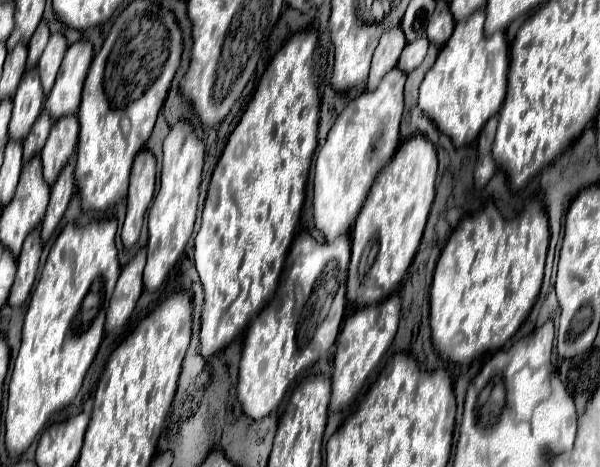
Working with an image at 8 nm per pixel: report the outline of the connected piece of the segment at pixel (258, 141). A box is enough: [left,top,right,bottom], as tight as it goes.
[195,29,321,359]

